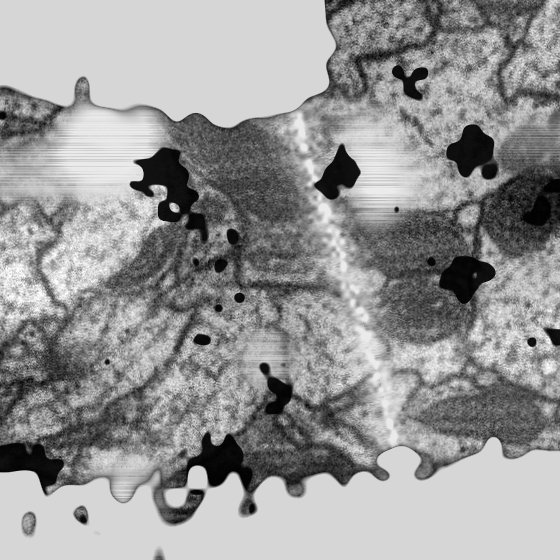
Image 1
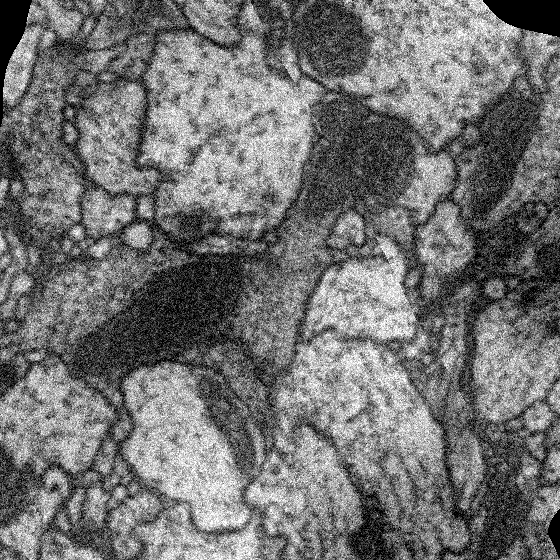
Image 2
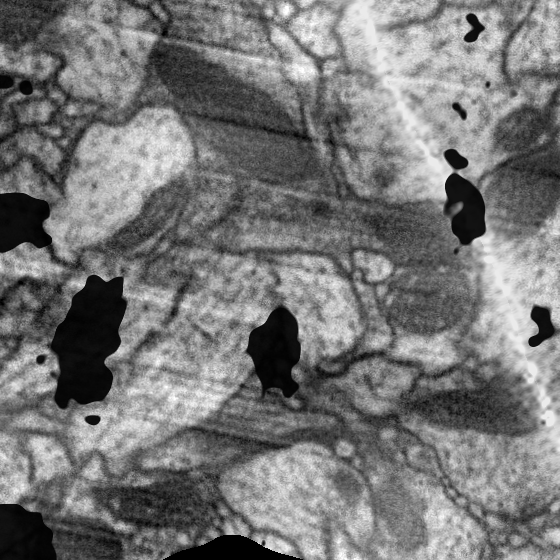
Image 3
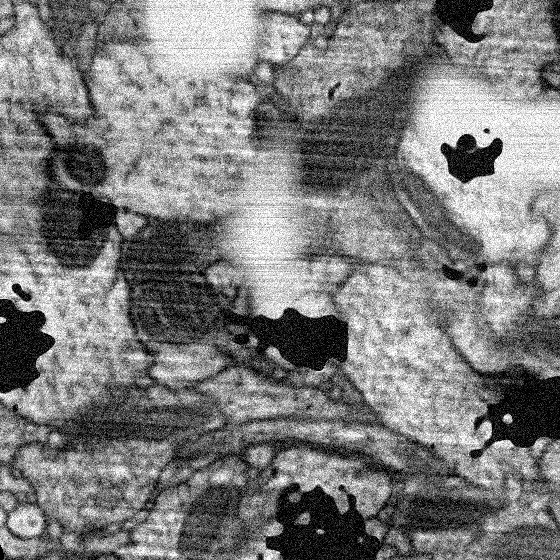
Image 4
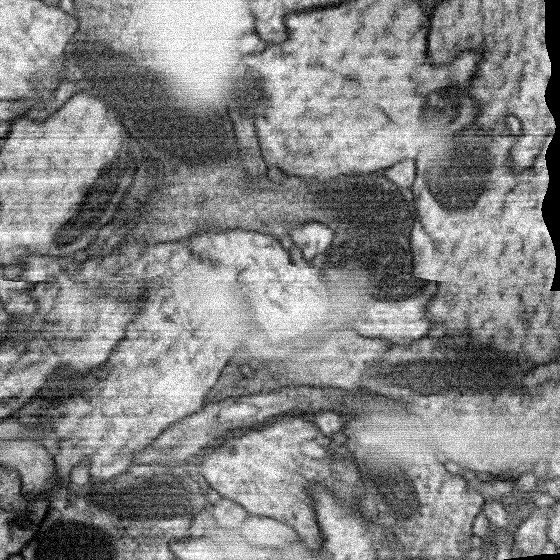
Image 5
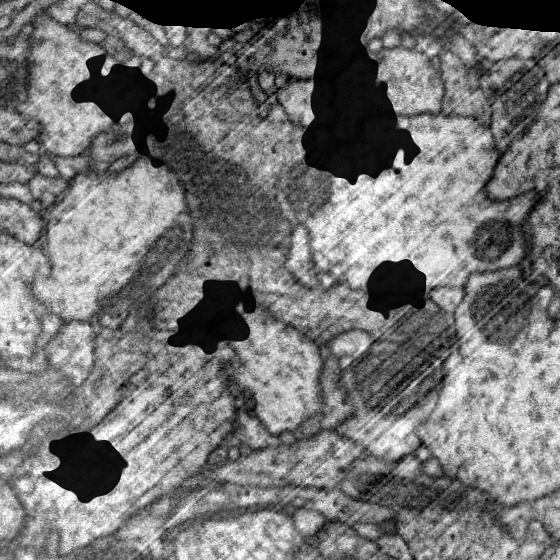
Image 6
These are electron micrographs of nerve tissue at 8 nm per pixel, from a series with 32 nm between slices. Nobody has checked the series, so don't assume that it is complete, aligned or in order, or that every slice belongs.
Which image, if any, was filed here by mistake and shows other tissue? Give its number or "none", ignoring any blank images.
none

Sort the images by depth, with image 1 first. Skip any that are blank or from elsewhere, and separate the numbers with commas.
1, 3, 2, 5, 4, 6

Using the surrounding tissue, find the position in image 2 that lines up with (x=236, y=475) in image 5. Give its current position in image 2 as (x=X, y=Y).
(x=504, y=394)

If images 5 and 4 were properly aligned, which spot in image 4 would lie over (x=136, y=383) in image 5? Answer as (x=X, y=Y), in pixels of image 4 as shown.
(x=445, y=395)

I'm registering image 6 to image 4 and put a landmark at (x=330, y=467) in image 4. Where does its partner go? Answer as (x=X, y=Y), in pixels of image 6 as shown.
(x=236, y=530)

